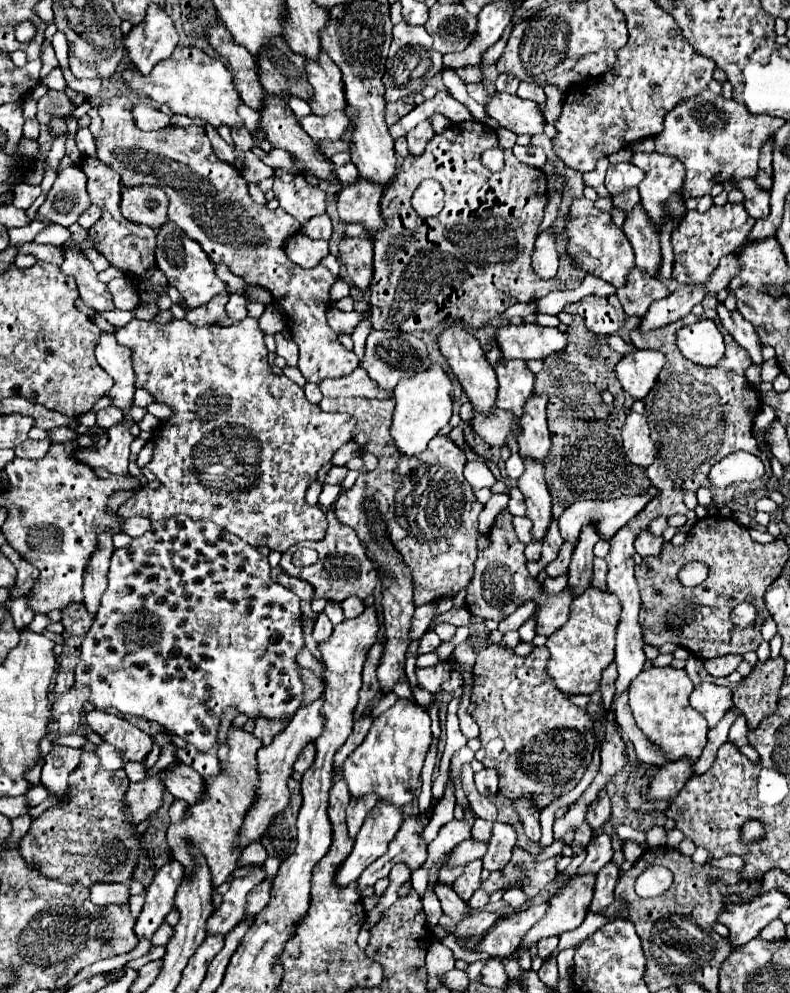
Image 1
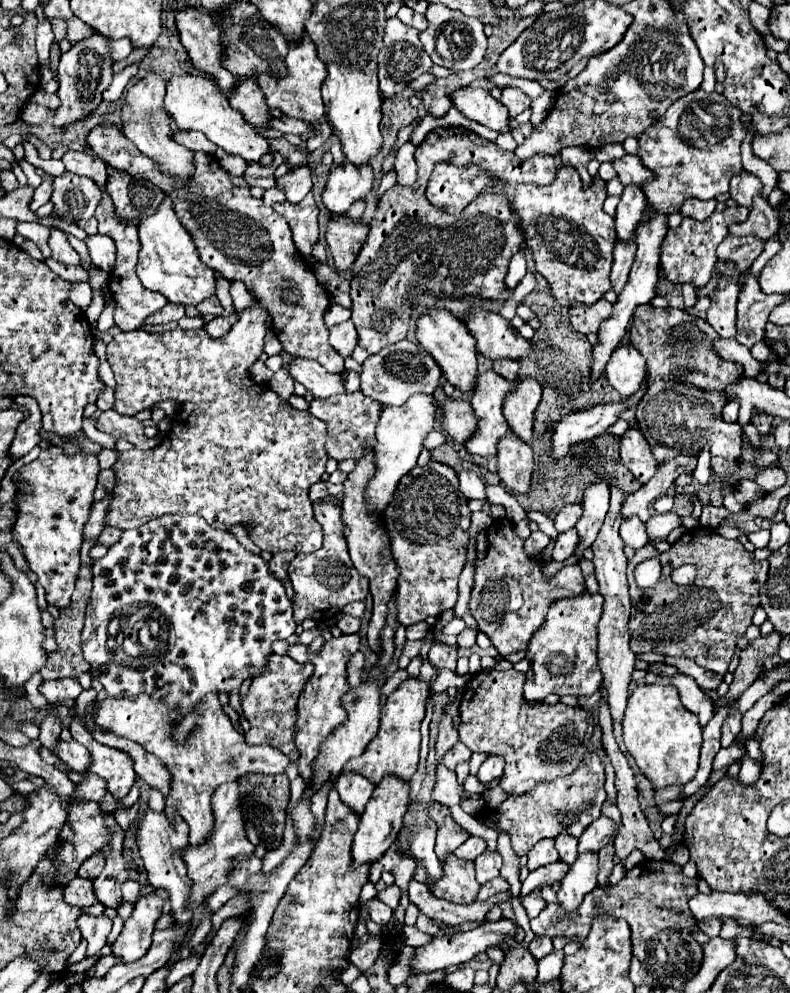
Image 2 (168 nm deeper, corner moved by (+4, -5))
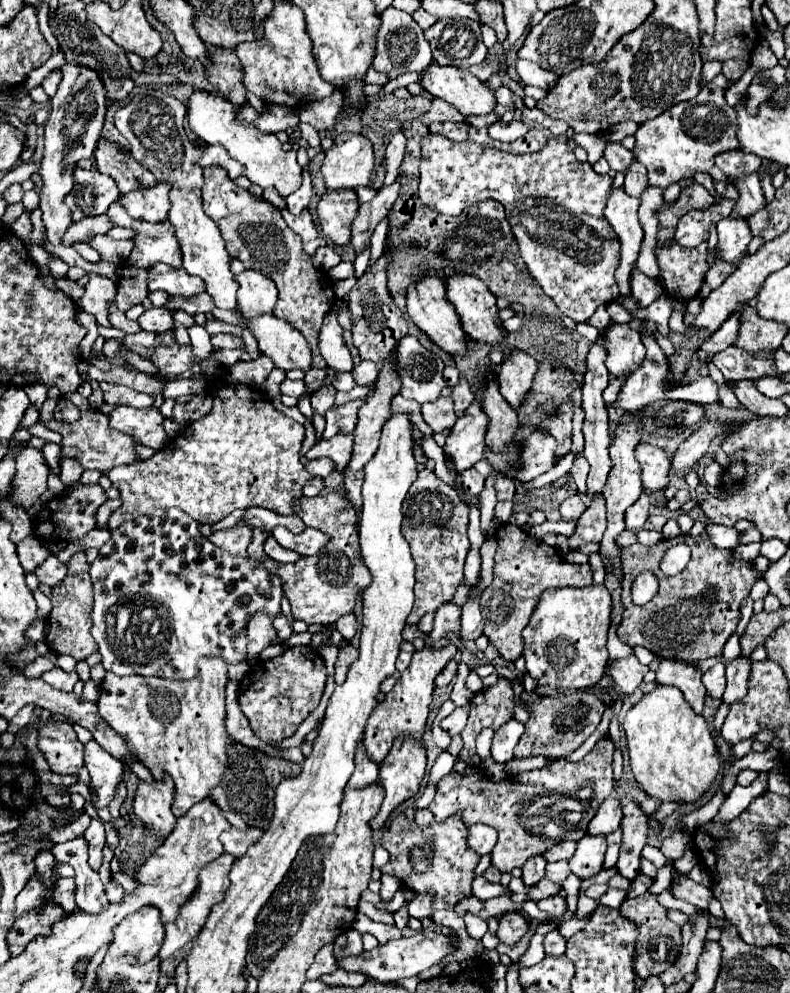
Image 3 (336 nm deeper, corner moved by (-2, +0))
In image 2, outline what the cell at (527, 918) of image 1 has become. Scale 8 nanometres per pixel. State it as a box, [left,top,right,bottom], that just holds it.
[411,920,515,974]

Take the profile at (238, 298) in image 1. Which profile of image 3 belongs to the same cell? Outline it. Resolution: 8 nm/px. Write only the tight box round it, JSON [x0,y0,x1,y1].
[211,333,243,349]

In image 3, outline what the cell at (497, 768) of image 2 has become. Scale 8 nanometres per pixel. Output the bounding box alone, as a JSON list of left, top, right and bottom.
[491,719,523,763]

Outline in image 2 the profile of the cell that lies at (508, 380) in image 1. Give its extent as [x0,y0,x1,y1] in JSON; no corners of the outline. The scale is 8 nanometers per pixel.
[463,370,513,456]

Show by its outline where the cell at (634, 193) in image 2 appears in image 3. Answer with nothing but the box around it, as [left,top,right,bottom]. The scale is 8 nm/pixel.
[623,163,647,197]

